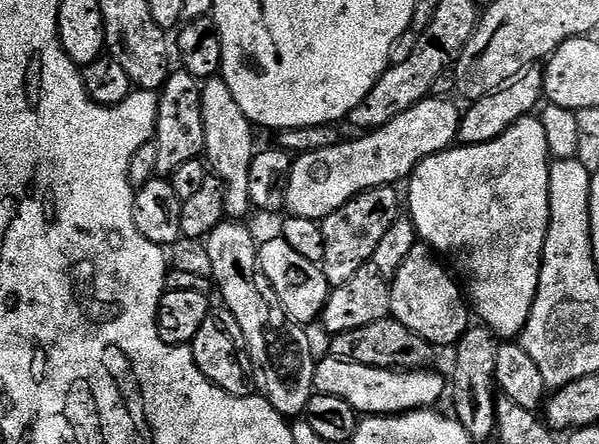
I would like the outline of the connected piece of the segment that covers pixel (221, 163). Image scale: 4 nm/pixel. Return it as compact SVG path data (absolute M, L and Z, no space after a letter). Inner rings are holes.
M220 77L207 79L201 83L201 112L205 138L204 158L212 174L221 179L225 186L225 214L233 221L244 220L244 215L253 207L247 184L251 174L251 161L255 154L255 124L245 116L243 109L239 109L239 101L235 101L231 89L227 89L227 81Z

